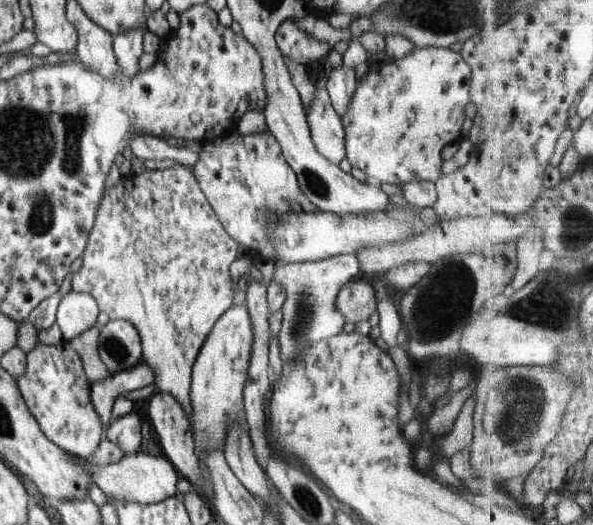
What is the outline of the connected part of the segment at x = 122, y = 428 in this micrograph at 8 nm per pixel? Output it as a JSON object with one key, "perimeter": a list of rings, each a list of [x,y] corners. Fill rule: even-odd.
{"perimeter":[[[130,412],[113,420],[112,425],[106,431],[106,438],[120,447],[126,454],[140,452],[142,446],[140,415]]]}

